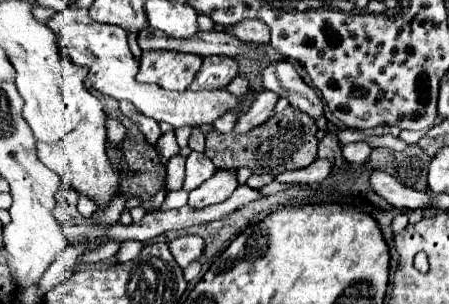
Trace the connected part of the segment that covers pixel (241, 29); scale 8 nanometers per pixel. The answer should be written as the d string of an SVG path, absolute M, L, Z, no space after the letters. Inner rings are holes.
M241 20L233 26L225 26L225 32L241 38L243 42L255 42L255 44L269 42L269 26L261 20Z

